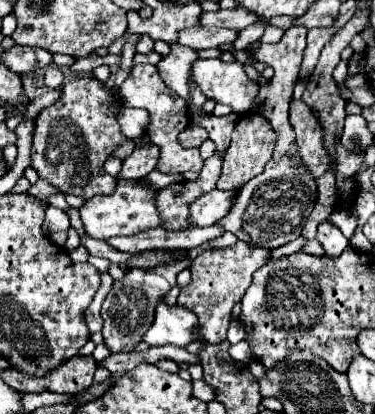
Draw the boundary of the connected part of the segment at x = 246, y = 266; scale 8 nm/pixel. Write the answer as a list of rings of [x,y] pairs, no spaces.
[[[237,242],[229,248],[207,248],[201,252],[189,266],[191,282],[181,288],[177,306],[187,308],[197,314],[201,324],[201,336],[209,344],[219,344],[227,338],[227,328],[231,322],[233,306],[243,298],[245,290],[249,288],[251,276],[263,264],[269,262],[271,250],[249,246],[245,242]]]

